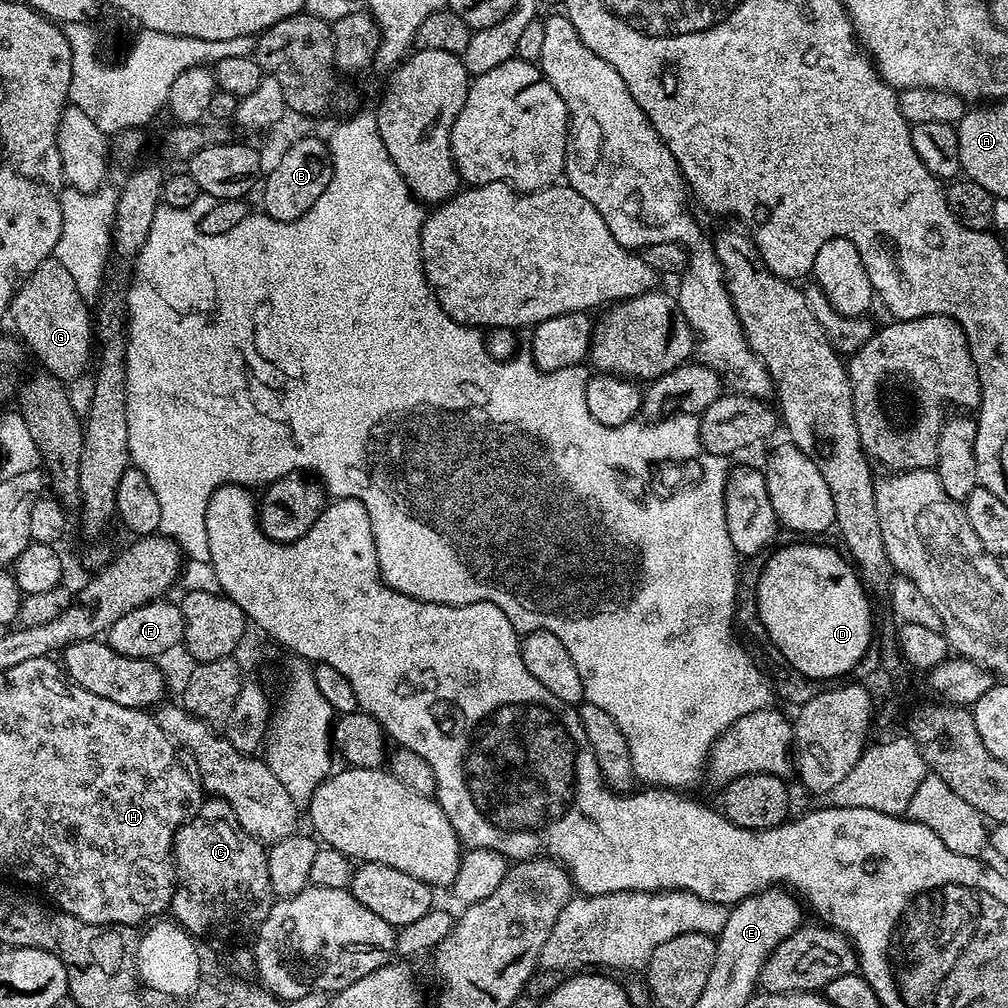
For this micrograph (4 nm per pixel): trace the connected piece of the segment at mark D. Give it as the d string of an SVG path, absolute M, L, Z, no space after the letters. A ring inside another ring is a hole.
M788 544L785 546L785 548L780 548L777 550L776 553L773 554L772 557L769 558L768 561L764 564L764 569L760 572L760 581L756 584L756 608L758 611L760 611L760 620L762 623L764 623L764 628L766 631L768 631L768 636L770 639L772 639L772 644L774 647L777 648L778 651L781 652L782 655L785 656L786 659L789 660L790 663L793 664L794 667L797 668L798 671L801 672L804 676L809 676L812 680L828 680L824 682L832 682L835 680L832 680L835 678L835 676L844 676L847 674L848 671L851 670L852 667L855 666L856 663L859 662L860 659L863 658L864 655L868 652L868 647L872 644L872 608L870 605L868 605L868 596L869 593L866 591L865 585L862 583L861 577L858 575L857 569L853 567L851 563L843 555L842 557L839 556L838 553L835 552L832 548L827 548L824 544Z

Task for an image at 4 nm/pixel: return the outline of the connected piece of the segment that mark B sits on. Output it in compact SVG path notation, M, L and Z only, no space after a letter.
M304 136L296 140L280 156L280 161L263 177L263 215L278 222L294 222L306 215L318 202L320 195L330 186L332 177L332 155L327 143L316 136Z

